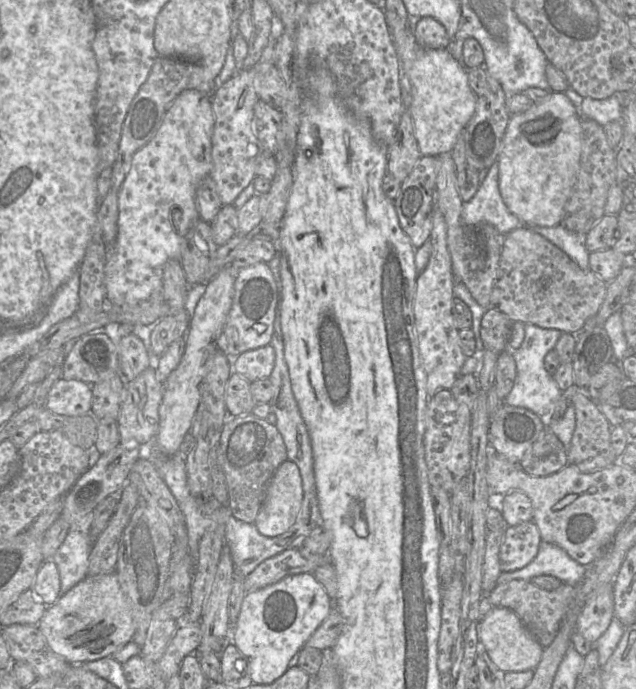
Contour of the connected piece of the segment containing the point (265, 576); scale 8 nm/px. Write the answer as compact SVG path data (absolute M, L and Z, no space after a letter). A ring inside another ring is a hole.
M288 548L260 563L243 579L246 593L274 584L286 576L313 571L329 561L327 555L311 554L300 548Z

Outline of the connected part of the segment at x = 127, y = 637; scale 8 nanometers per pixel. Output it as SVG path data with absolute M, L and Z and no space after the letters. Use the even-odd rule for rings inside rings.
M115 572L85 577L69 591L63 593L53 605L47 606L38 623L38 628L53 652L70 664L84 664L113 656L124 645L132 641L135 632L132 610Z

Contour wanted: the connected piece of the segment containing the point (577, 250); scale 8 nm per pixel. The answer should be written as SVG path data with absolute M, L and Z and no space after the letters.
M562 225L552 227L527 226L567 254L582 270L589 268L586 234L567 230Z

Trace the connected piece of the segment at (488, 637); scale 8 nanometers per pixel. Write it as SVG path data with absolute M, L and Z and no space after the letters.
M494 606L478 623L481 648L502 672L526 671L539 664L544 647L530 633L519 616L505 607Z

